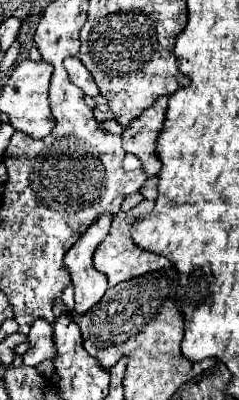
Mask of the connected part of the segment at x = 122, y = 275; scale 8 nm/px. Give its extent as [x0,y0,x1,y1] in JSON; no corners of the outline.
[93,199,171,287]

